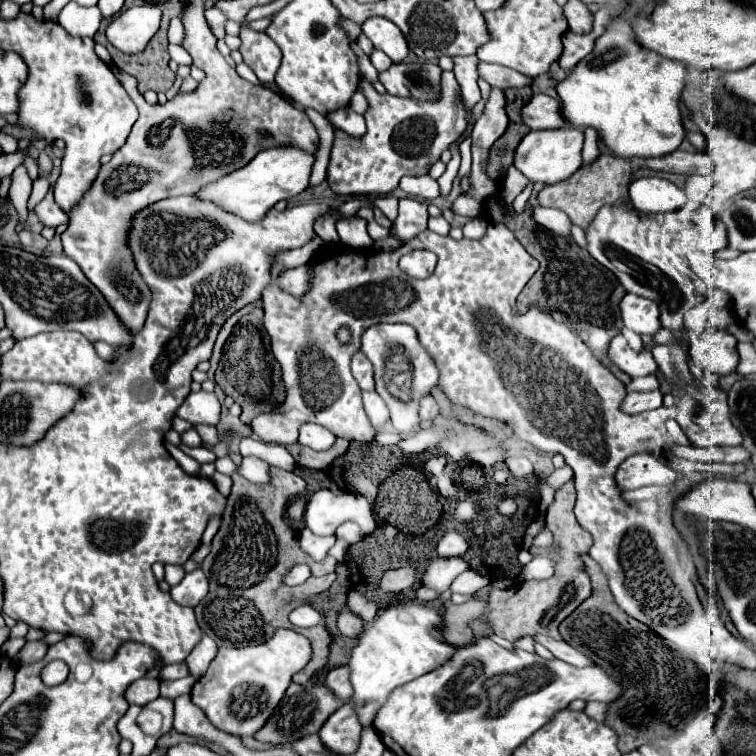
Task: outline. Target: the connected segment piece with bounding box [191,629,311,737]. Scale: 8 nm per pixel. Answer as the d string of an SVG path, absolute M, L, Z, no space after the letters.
M289 629L275 631L275 637L255 647L219 647L207 673L193 685L191 701L205 713L215 729L235 737L253 735L271 717L285 689L291 685L291 677L301 671L309 659L309 639Z

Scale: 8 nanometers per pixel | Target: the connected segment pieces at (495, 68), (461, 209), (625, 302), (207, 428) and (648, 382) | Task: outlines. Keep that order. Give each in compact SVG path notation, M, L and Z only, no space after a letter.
M479 63L477 65L477 71L479 71L479 77L485 79L491 87L497 87L497 89L507 89L507 87L523 87L523 85L529 85L529 77L509 69L509 67L503 67L503 65L495 65L495 63Z
M467 193L460 195L452 206L454 214L467 218L477 217L481 209L482 205L478 201L475 201L470 195L467 195Z
M625 295L619 301L619 315L625 323L627 329L643 335L653 335L661 323L657 321L657 303L655 301L647 301L645 297L637 297L637 295Z
M197 425L195 431L201 435L203 443L205 445L215 445L219 441L219 435L217 435L217 429L213 425Z
M647 375L647 377L633 379L631 383L625 385L625 389L627 389L627 393L631 393L631 391L653 391L659 387L659 383L661 383L661 379L657 375Z

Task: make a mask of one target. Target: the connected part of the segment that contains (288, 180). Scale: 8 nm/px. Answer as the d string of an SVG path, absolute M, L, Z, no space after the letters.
M281 147L281 149L265 149L259 151L245 167L223 175L217 181L203 185L195 197L201 201L211 201L225 213L241 217L243 221L261 221L261 217L281 199L291 199L307 187L307 179L311 173L315 157L297 147Z

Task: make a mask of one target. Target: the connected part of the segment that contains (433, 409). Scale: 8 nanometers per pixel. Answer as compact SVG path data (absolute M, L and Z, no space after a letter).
M431 395L429 397L423 397L419 415L421 415L423 421L433 421L439 415L439 407L437 407L437 403L435 403L435 399Z

